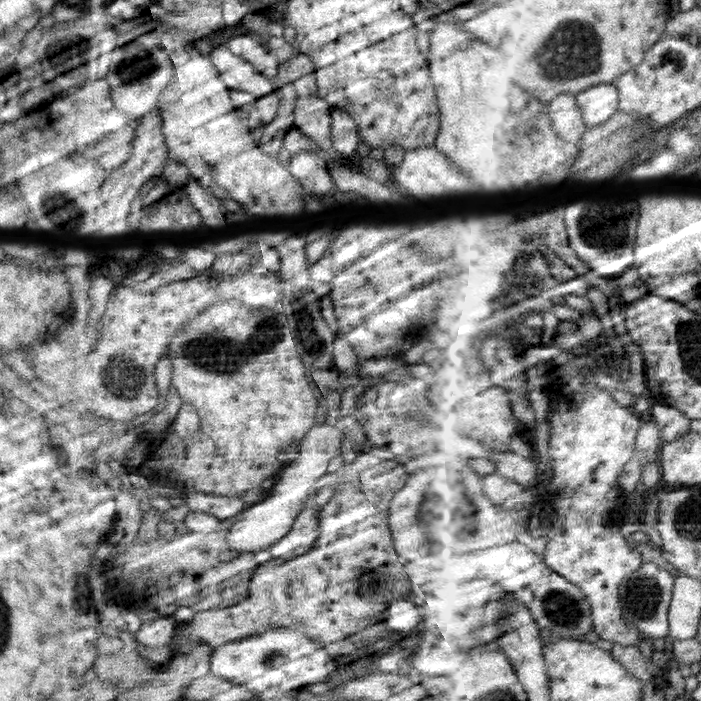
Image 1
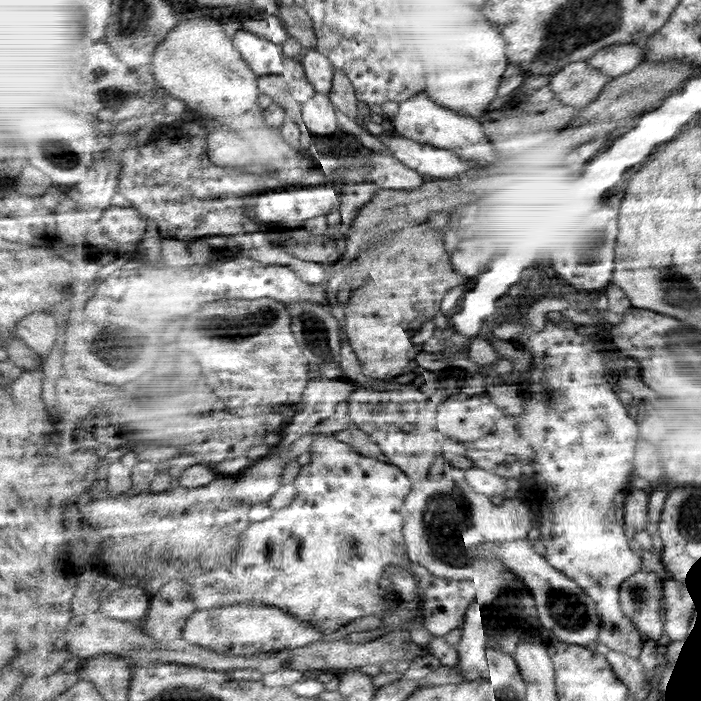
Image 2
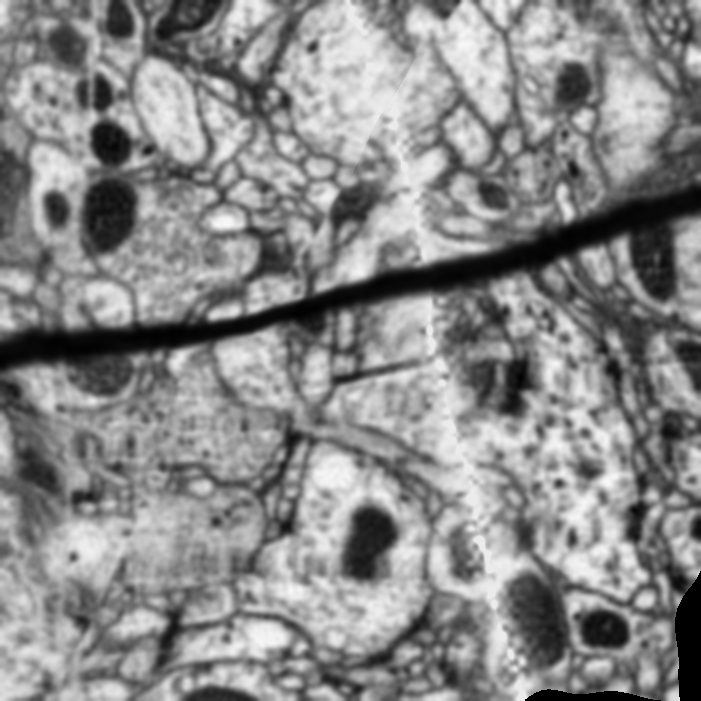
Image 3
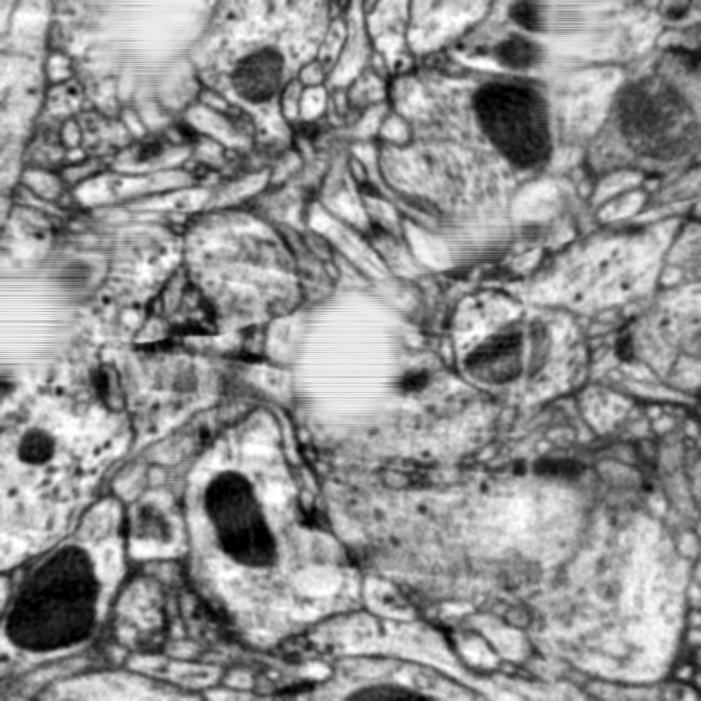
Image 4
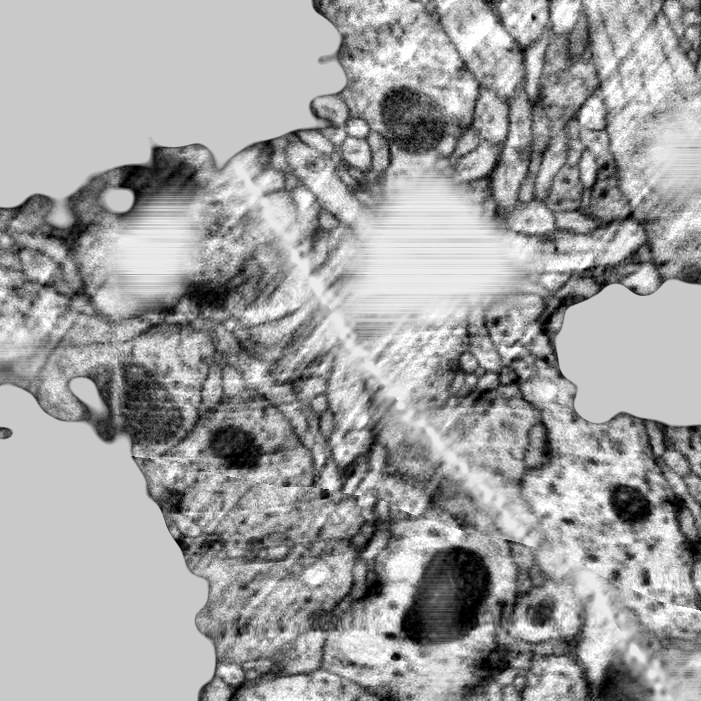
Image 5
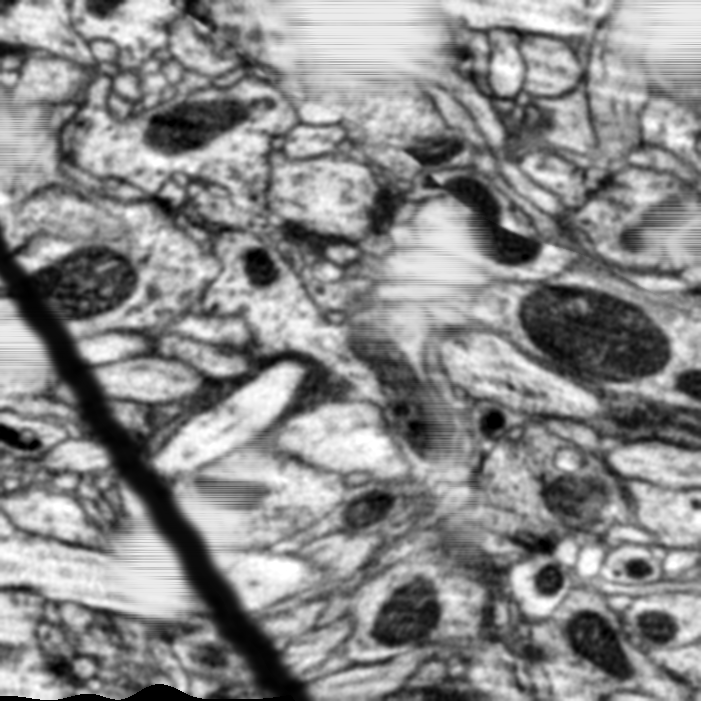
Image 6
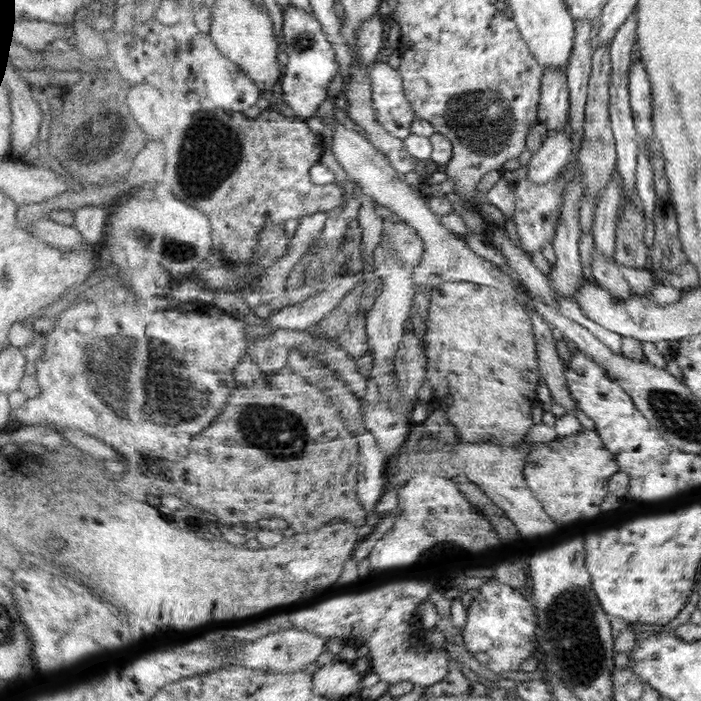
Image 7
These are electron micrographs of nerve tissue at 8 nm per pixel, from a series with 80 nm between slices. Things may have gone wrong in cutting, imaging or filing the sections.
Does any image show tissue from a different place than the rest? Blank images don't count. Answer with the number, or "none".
6

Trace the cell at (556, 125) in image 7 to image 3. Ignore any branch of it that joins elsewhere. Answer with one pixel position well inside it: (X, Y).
(472, 139)

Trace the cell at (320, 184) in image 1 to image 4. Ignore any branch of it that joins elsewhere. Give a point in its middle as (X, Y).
(313, 100)

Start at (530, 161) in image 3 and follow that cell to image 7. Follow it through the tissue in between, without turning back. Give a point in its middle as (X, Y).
(633, 247)

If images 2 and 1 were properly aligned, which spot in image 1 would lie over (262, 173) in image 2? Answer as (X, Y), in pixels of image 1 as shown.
(239, 194)

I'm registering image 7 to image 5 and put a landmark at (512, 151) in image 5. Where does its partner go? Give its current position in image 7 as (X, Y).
(572, 162)

